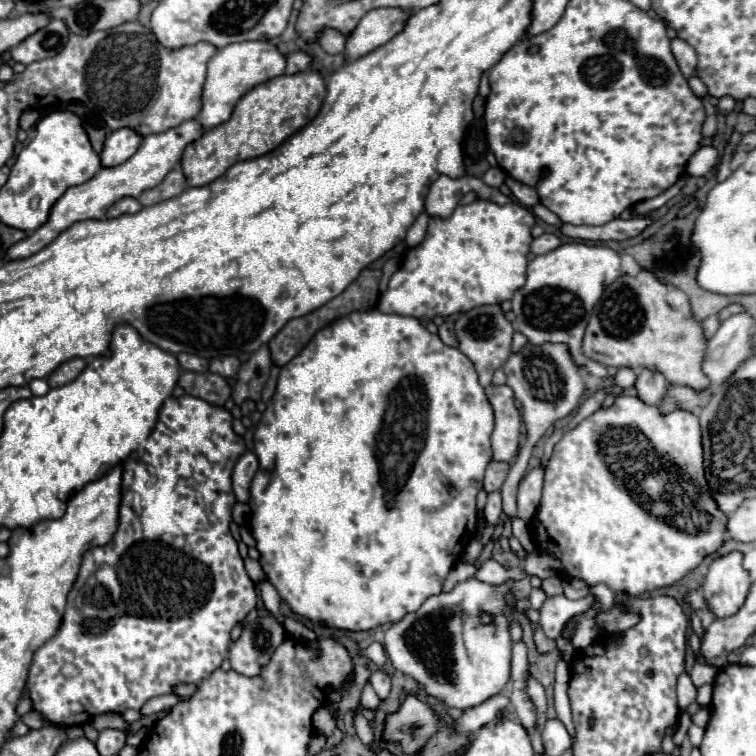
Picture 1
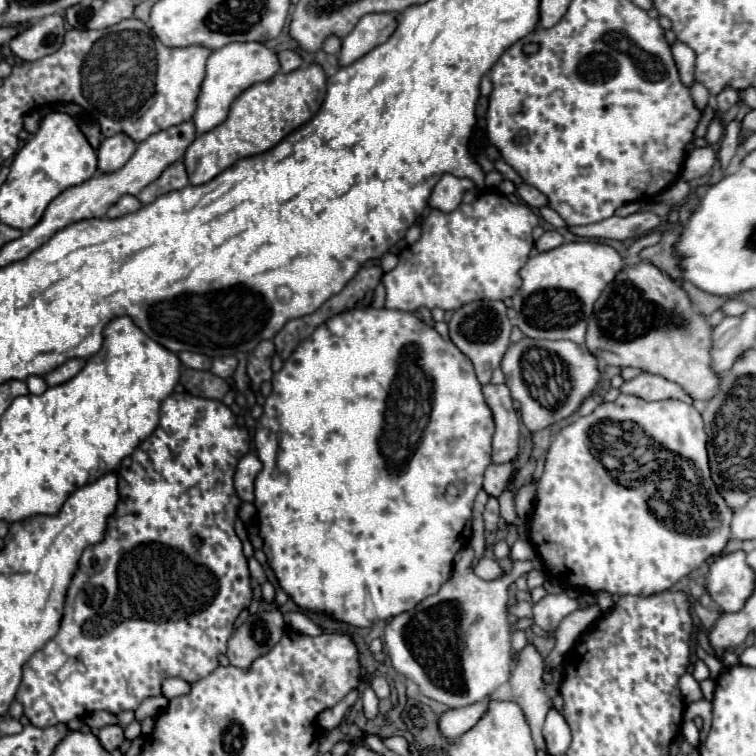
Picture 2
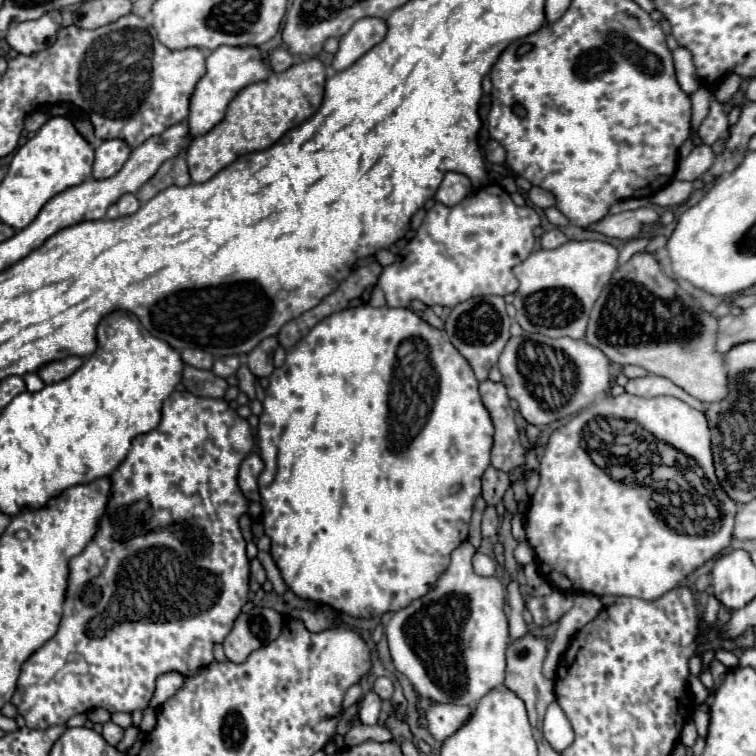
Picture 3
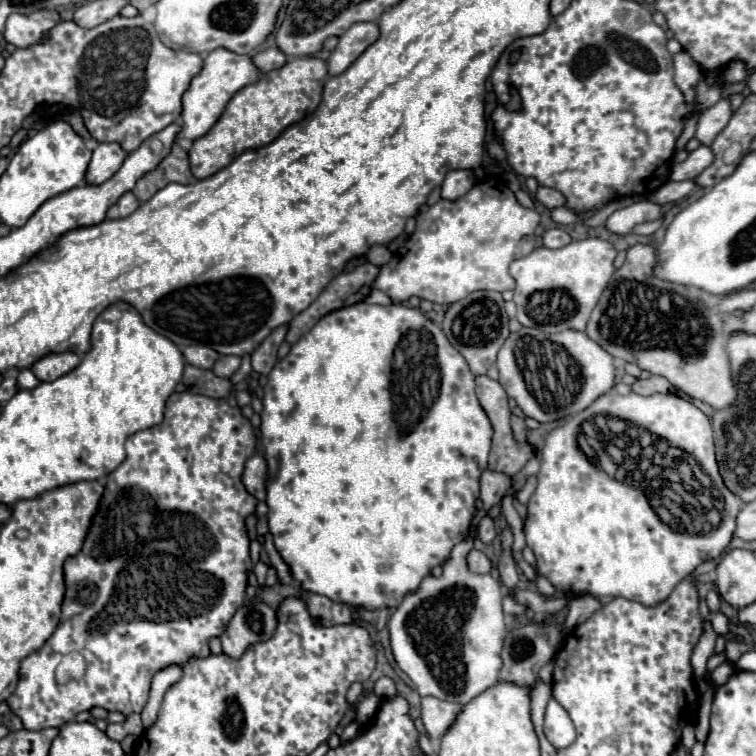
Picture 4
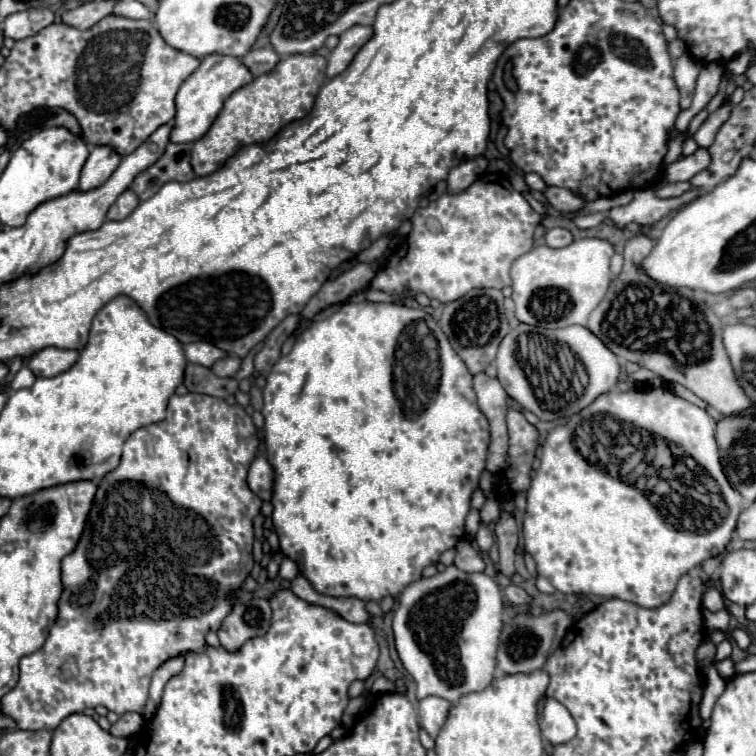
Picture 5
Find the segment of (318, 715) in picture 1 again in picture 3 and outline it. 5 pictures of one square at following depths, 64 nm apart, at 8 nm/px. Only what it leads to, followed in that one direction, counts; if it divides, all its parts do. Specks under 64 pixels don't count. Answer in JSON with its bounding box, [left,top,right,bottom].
[342,684,362,712]

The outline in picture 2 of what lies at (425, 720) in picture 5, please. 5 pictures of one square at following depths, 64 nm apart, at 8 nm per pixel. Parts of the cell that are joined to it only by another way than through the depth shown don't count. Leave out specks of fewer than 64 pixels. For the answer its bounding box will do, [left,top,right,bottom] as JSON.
[438,700,488,740]

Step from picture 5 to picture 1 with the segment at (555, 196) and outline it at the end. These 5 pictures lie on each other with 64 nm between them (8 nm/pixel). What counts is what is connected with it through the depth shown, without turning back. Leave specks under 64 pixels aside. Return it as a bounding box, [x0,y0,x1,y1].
[506,178,540,208]

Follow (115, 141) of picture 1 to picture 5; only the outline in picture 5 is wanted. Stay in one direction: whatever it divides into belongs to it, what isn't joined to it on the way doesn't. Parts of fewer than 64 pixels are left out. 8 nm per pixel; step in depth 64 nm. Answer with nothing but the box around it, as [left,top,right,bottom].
[78,146,122,190]

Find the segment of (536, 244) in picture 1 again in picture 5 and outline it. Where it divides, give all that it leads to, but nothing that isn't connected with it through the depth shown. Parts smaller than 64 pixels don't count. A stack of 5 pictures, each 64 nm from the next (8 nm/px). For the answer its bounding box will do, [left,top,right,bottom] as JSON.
[544,228,574,248]

